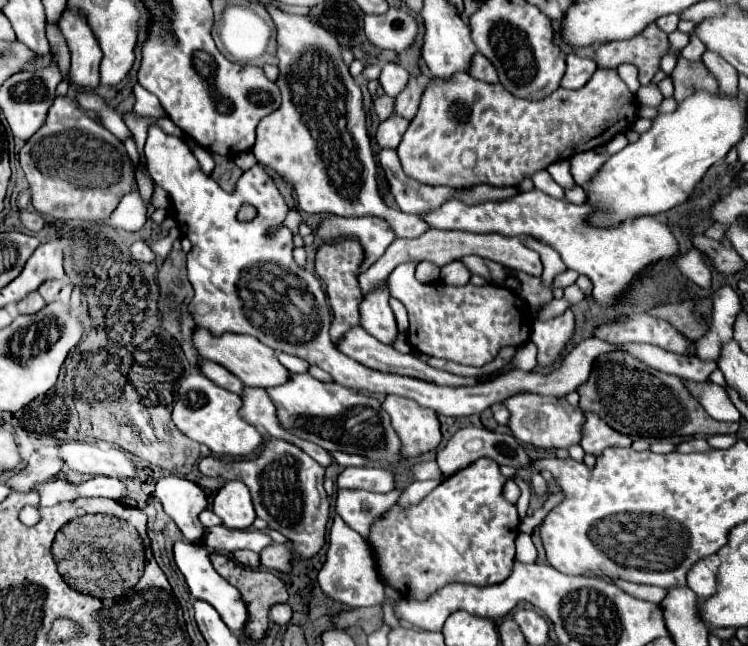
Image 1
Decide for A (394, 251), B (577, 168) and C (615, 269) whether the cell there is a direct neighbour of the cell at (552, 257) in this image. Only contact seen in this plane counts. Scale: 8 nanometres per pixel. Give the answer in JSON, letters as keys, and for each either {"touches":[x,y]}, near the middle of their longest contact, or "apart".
{"A":{"touches":[536,252]},"B":"apart","C":{"touches":[550,246]}}

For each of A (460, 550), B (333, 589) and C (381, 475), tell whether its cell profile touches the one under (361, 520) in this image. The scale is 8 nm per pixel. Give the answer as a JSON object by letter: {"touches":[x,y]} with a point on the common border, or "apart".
{"A":{"touches":[377,520]},"B":{"touches":[351,528]},"C":{"touches":[366,490]}}

